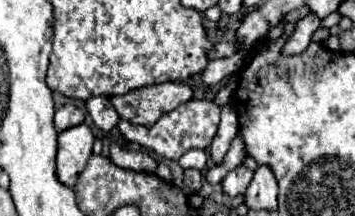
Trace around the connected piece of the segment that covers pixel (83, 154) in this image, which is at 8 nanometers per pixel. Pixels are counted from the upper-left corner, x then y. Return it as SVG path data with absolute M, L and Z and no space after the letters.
M85 123L61 131L57 151L57 177L61 183L69 187L77 183L79 173L85 169L87 159L91 157L91 147L93 133Z

